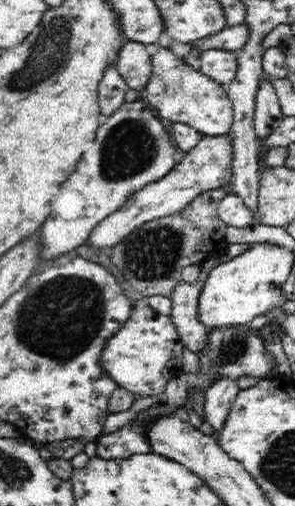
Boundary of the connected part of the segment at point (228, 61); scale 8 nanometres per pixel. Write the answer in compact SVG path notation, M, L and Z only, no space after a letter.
M207 49L199 53L198 69L215 82L226 85L234 80L238 71L237 52L222 49Z

